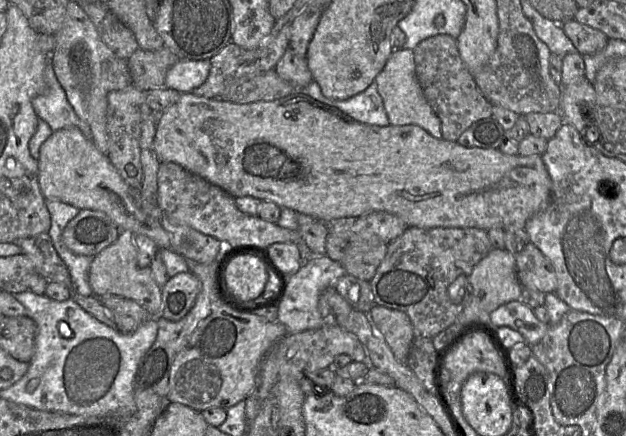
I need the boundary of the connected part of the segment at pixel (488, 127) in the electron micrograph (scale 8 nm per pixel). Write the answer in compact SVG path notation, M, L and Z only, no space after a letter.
M488 117L473 123L456 142L464 147L497 149L503 140L504 132L493 117Z

